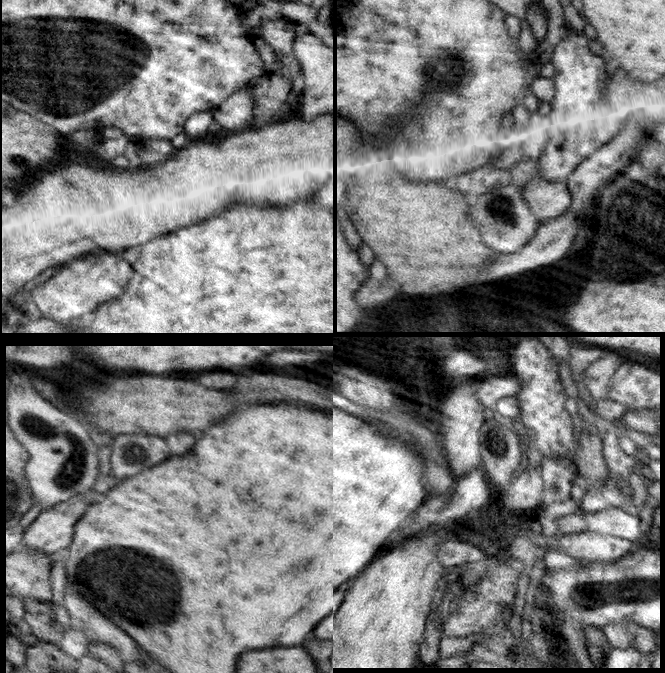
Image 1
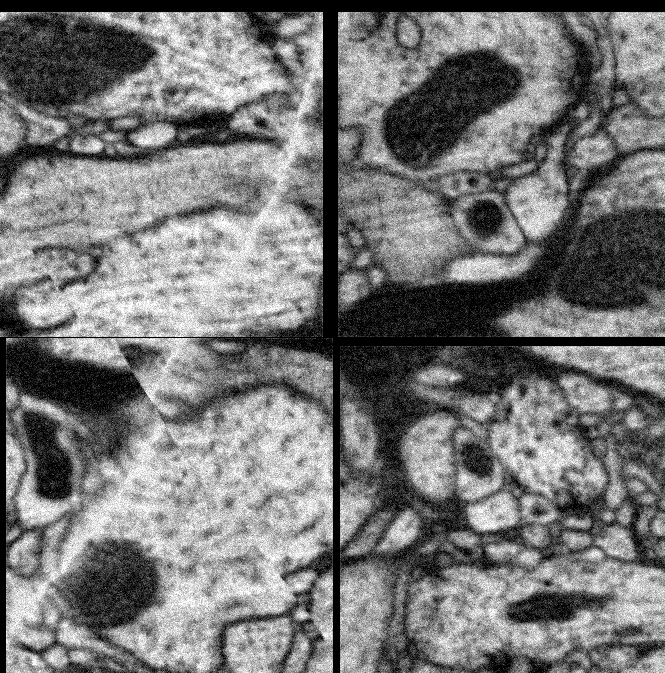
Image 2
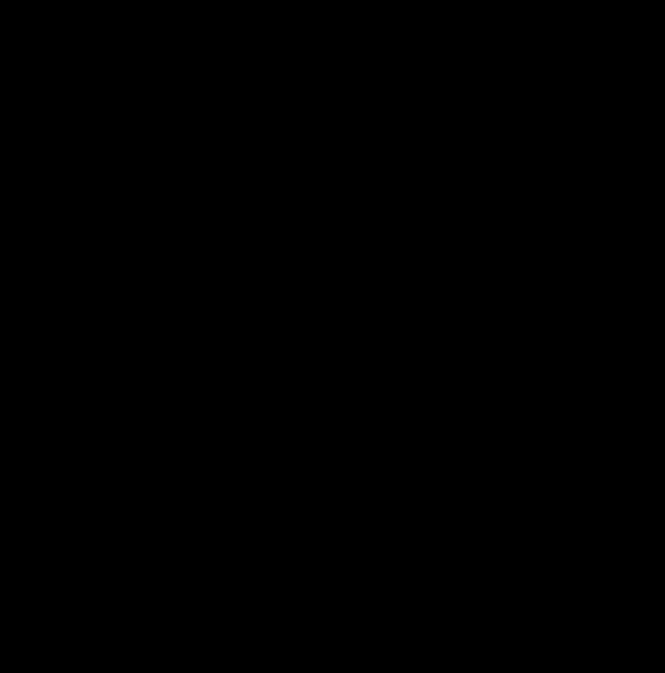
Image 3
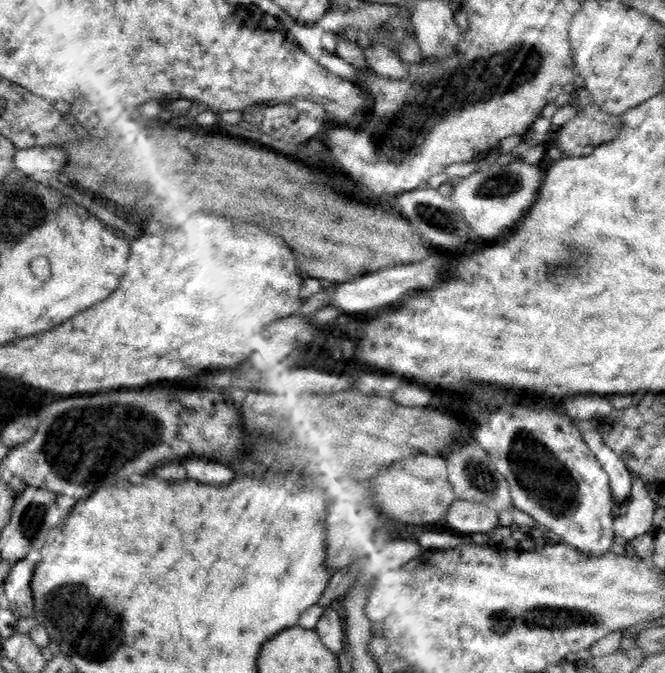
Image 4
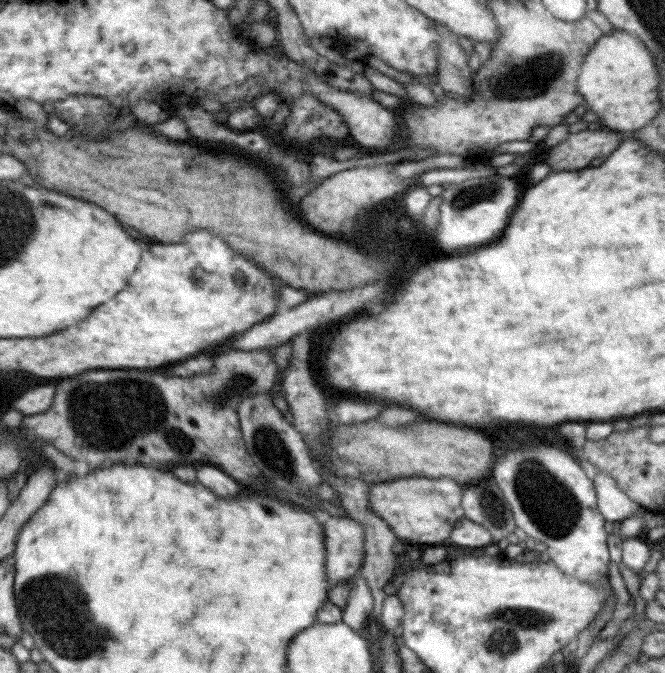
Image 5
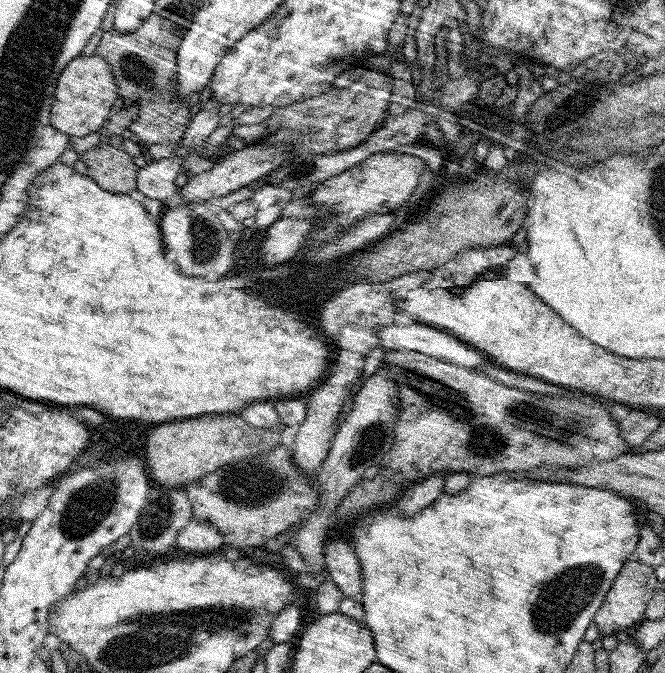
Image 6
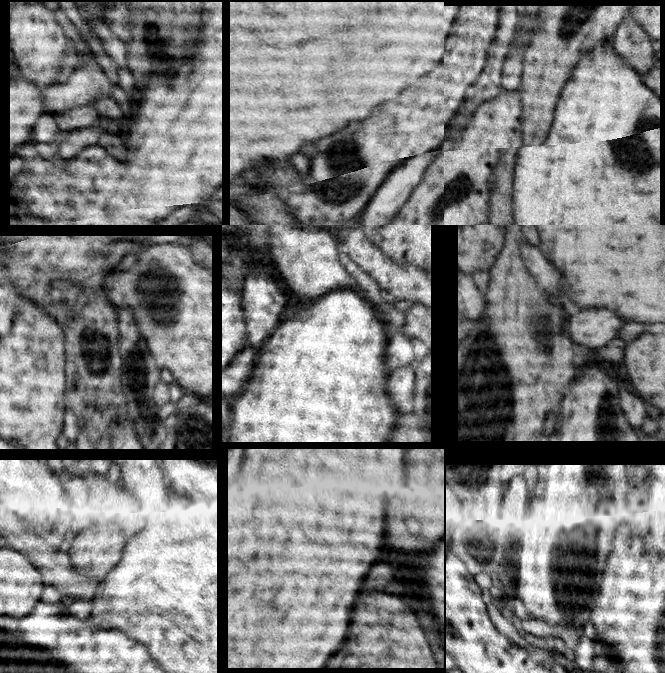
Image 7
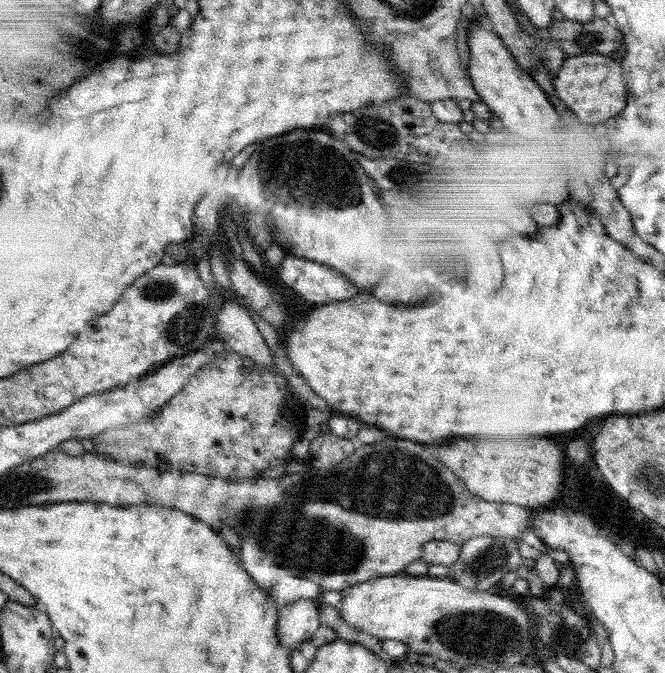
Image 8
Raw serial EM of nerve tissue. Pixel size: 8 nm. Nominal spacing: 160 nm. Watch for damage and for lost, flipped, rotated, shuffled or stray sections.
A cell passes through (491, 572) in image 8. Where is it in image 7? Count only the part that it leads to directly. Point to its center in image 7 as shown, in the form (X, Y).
(482, 542)

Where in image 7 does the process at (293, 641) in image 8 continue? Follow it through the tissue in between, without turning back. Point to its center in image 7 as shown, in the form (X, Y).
(593, 329)

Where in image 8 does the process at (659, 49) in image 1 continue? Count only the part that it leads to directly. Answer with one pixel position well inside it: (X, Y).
(592, 85)

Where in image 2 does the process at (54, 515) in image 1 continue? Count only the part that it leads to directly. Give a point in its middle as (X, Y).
(25, 555)

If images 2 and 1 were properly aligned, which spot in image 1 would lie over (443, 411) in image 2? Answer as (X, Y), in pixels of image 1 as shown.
(462, 407)

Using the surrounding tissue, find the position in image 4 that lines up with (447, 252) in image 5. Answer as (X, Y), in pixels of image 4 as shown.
(448, 252)

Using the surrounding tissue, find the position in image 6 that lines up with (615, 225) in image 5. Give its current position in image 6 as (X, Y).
(57, 229)

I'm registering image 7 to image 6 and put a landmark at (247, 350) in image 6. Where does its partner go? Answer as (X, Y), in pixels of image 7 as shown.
(315, 381)

